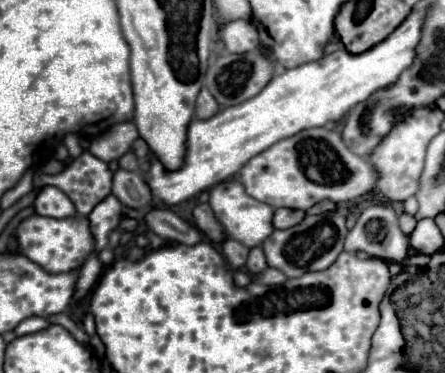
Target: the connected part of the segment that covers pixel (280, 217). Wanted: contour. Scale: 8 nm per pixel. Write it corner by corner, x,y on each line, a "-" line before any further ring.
277,208
273,212
273,226
283,230
283,228
291,228
295,224
299,224
303,220
305,212
301,210
291,210
291,208

